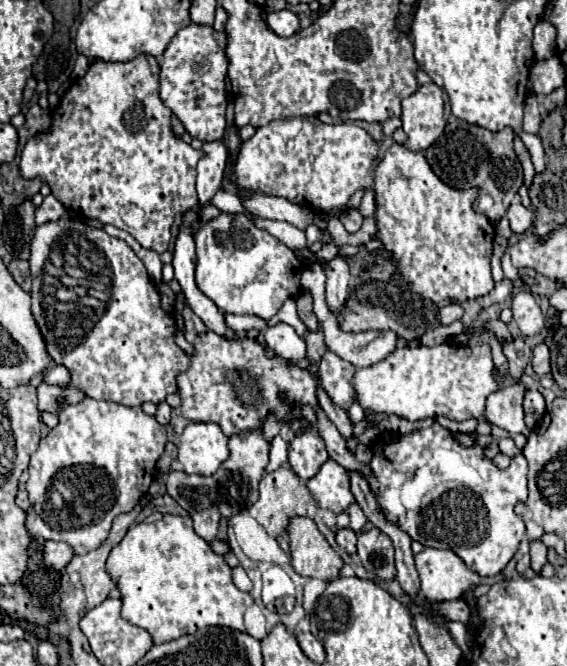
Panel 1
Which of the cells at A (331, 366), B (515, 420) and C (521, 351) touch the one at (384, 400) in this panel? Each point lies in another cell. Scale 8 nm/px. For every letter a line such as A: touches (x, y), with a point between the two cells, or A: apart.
A: touches (352, 385)
B: touches (492, 393)
C: touches (512, 377)

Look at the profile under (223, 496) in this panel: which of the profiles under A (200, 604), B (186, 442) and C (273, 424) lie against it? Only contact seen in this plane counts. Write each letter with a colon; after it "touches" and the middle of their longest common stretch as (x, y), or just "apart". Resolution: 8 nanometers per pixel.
A: touches (195, 530)
B: touches (212, 473)
C: touches (263, 434)

